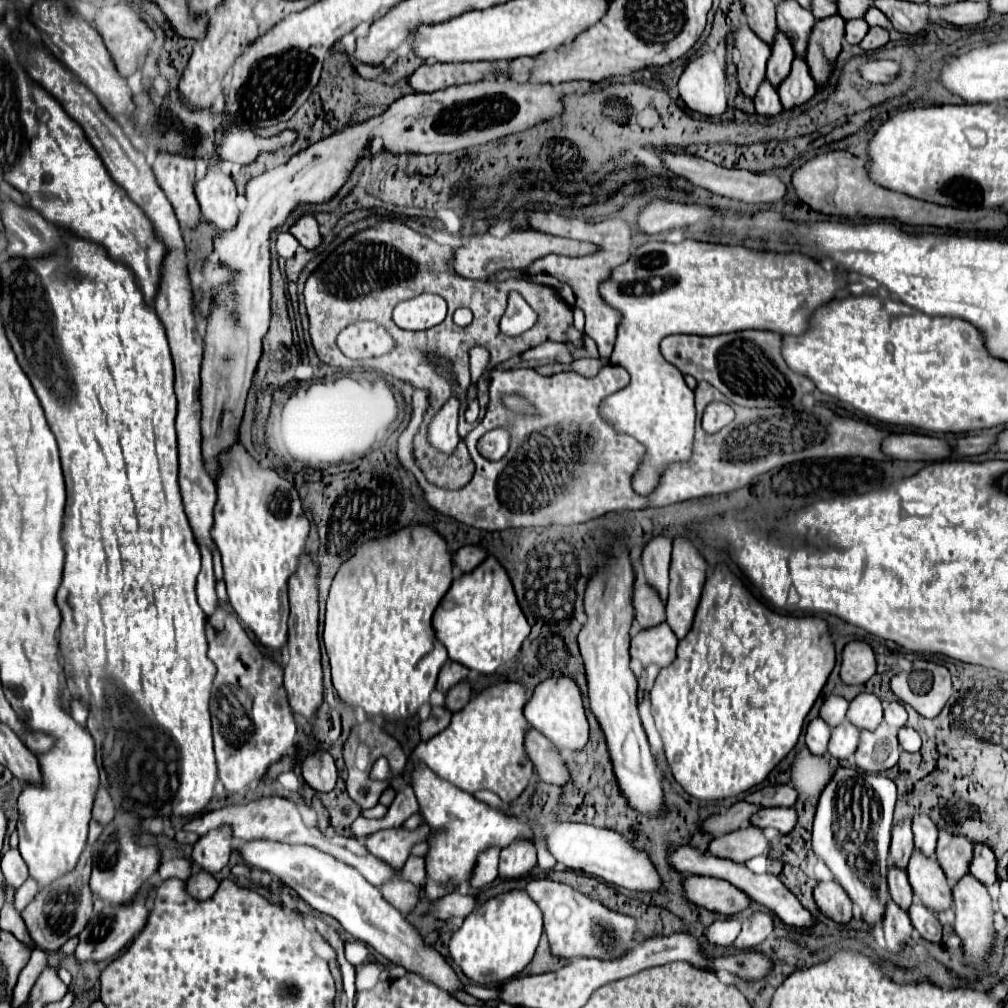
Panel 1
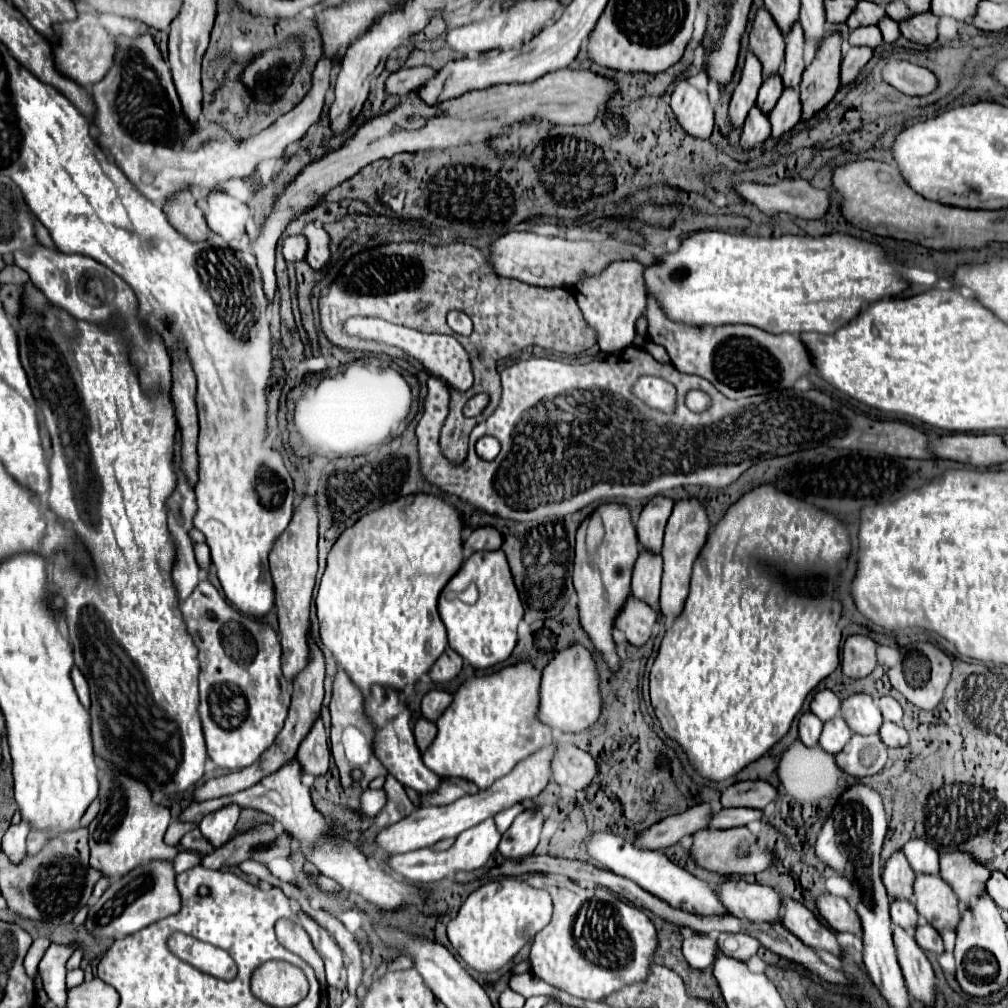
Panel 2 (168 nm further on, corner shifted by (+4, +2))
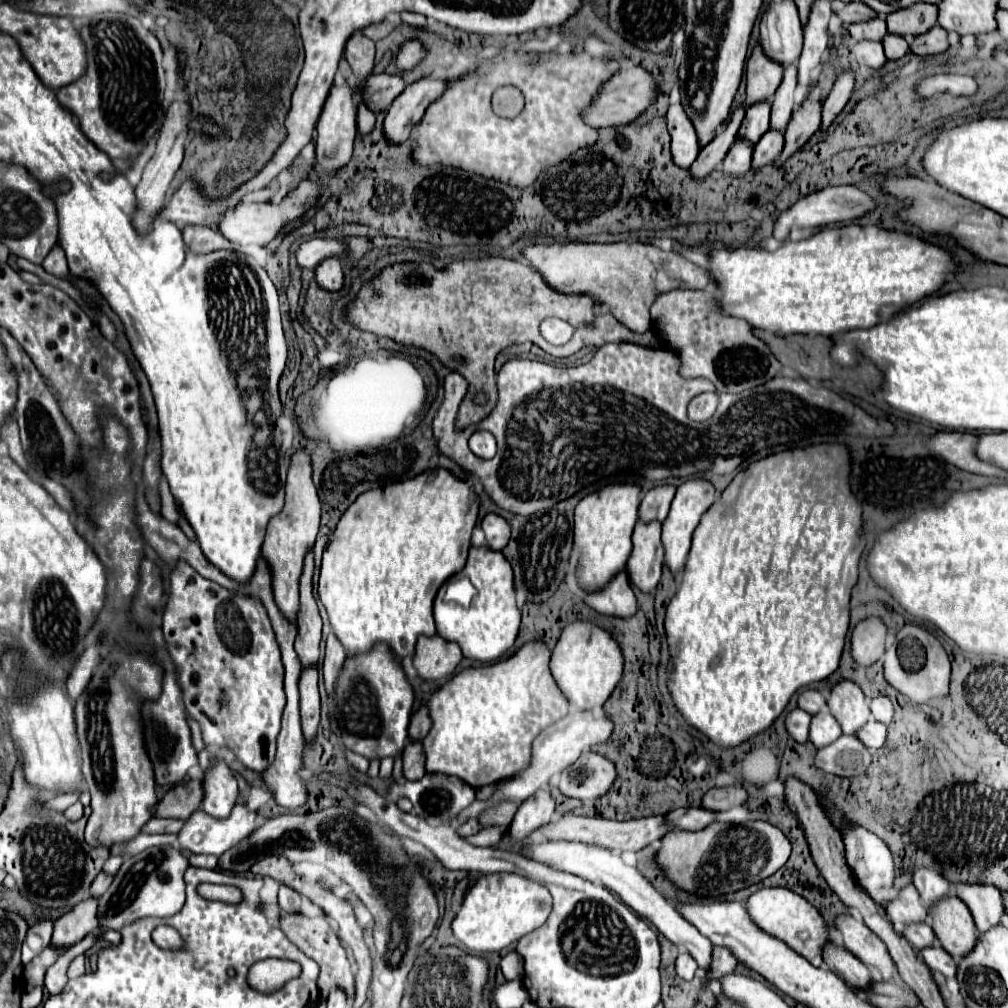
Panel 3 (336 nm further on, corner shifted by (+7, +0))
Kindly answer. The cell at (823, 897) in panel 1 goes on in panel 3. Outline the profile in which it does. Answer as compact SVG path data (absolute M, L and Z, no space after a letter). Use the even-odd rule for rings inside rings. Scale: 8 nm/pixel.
M838 916L836 926L842 932L844 948L864 964L878 968L886 982L898 974L894 960L888 956L886 944L860 918Z

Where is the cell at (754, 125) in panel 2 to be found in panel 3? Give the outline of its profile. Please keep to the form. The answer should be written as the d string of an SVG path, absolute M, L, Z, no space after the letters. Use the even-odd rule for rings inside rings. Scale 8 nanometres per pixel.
M738 140L732 144L732 148L728 150L724 162L722 162L722 172L726 176L744 176L750 170L750 162L752 162L752 144L748 144L746 140Z

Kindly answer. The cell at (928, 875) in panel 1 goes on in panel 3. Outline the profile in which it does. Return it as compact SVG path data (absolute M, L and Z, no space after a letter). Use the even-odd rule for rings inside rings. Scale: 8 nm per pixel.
M948 896L940 900L940 904L928 910L928 916L936 932L936 938L954 960L966 956L972 944L976 944L976 924L968 906L958 896Z

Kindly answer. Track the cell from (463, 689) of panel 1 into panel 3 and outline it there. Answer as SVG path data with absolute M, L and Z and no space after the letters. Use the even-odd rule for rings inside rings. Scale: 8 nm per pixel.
M422 706L422 708L420 708L416 714L412 714L412 718L410 718L408 740L412 740L412 742L424 740L424 736L426 736L428 730L430 730L430 724L432 724L432 720L430 720L430 716L428 716L428 710L426 710L426 706Z

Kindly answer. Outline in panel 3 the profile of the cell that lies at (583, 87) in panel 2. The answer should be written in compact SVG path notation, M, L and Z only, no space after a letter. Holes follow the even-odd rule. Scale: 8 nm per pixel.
M632 66L632 68L622 68L616 72L616 76L606 82L600 90L600 94L596 96L596 100L592 102L592 106L584 112L584 120L586 124L590 124L592 128L606 128L606 126L624 126L624 124L632 124L640 114L644 114L658 96L658 84L652 78L652 74L640 66Z

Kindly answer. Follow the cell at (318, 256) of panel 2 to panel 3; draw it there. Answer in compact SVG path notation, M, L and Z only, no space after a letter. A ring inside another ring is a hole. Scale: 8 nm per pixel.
M324 260L316 270L316 282L326 292L340 292L344 288L344 274L338 260Z

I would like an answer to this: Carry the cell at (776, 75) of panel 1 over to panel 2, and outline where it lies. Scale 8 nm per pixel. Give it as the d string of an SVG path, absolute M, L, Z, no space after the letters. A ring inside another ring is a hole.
M775 74L775 78L765 78L761 88L759 88L759 98L757 98L757 106L763 110L763 112L769 112L779 96L783 92L783 80L781 80L781 74Z

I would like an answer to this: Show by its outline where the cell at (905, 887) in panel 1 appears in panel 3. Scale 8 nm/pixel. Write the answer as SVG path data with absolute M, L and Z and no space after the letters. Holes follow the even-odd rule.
M908 924L908 926L904 926L904 938L910 940L916 950L928 948L936 942L936 936L934 936L934 930L930 924Z

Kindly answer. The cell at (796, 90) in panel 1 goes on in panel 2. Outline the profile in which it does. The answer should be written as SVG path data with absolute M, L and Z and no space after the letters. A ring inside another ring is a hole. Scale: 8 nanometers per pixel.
M783 90L779 102L775 104L775 108L769 114L773 132L773 138L779 138L781 134L789 132L799 120L801 120L801 98L799 98L799 90Z

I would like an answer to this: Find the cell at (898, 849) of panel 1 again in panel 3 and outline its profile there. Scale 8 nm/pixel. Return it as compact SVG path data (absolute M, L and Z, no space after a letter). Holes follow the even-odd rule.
M908 884L890 904L886 904L886 912L890 920L902 928L910 922L924 922L928 916L928 910L922 906L920 896L912 884Z

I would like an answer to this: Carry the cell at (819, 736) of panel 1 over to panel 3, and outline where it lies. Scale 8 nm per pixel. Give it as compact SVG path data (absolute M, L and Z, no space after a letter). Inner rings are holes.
M794 708L792 712L788 712L786 730L796 742L804 744L808 740L808 728L810 728L810 714L808 712L804 712L800 708Z

